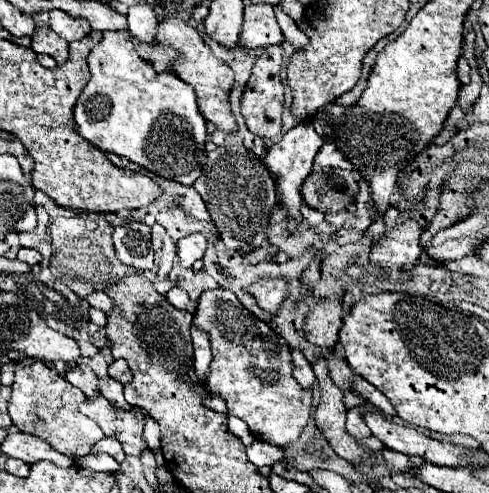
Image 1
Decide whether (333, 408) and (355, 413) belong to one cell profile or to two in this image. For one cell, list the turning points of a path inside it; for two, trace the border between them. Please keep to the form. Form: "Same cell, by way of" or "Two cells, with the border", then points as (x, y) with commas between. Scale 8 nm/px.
Two cells, with the border (348, 410), (346, 416), (347, 433), (349, 433), (351, 437), (354, 437), (356, 440), (359, 441)

